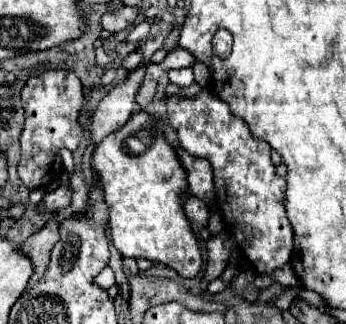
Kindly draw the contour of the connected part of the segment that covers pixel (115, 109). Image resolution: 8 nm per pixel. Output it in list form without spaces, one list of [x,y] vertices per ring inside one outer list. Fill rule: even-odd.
[[[145,65],[131,71],[125,81],[121,81],[113,89],[109,89],[109,93],[101,99],[101,103],[93,111],[93,117],[91,117],[91,123],[89,123],[91,141],[95,145],[105,135],[121,129],[127,123],[127,119],[133,113],[135,95],[139,91],[139,85],[143,83],[143,77],[145,77]]]

